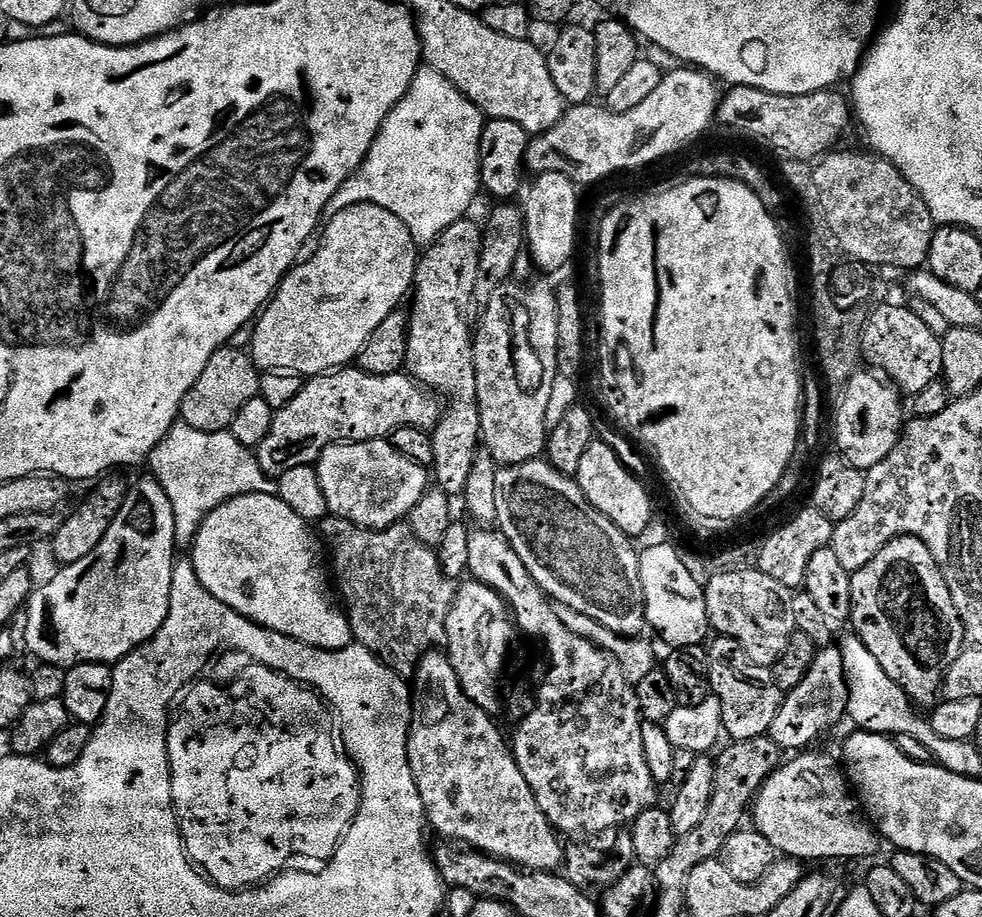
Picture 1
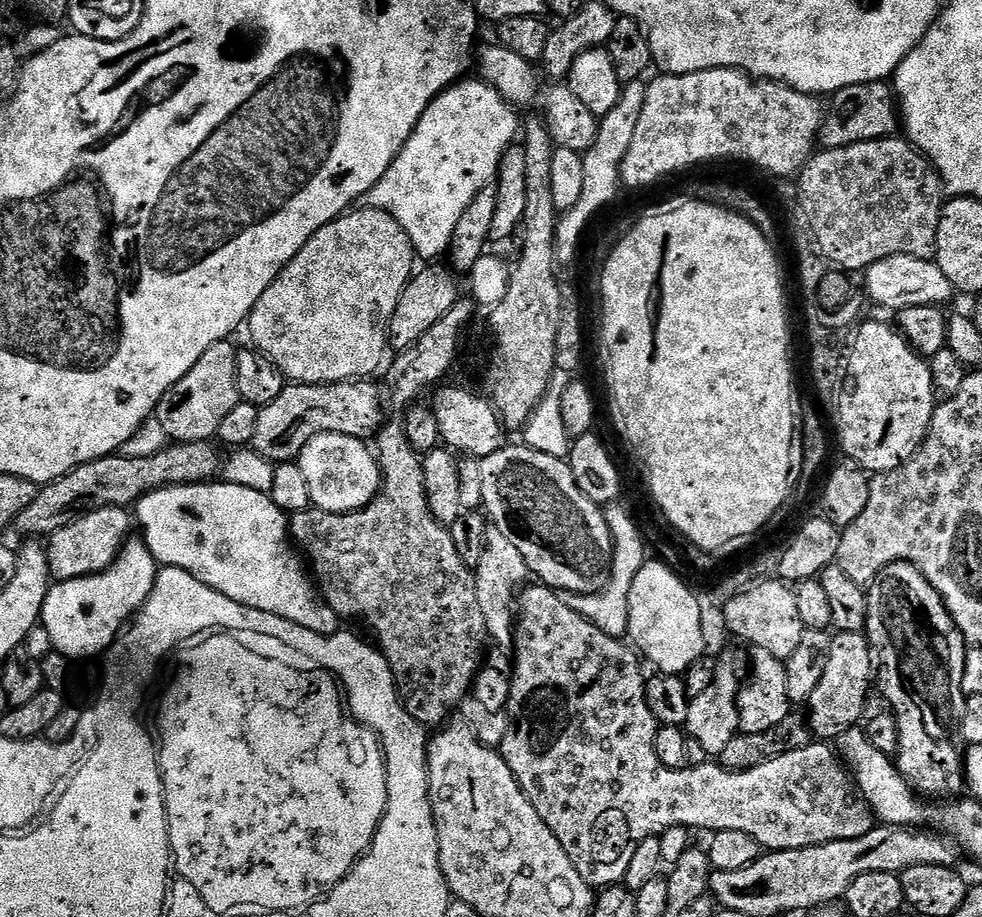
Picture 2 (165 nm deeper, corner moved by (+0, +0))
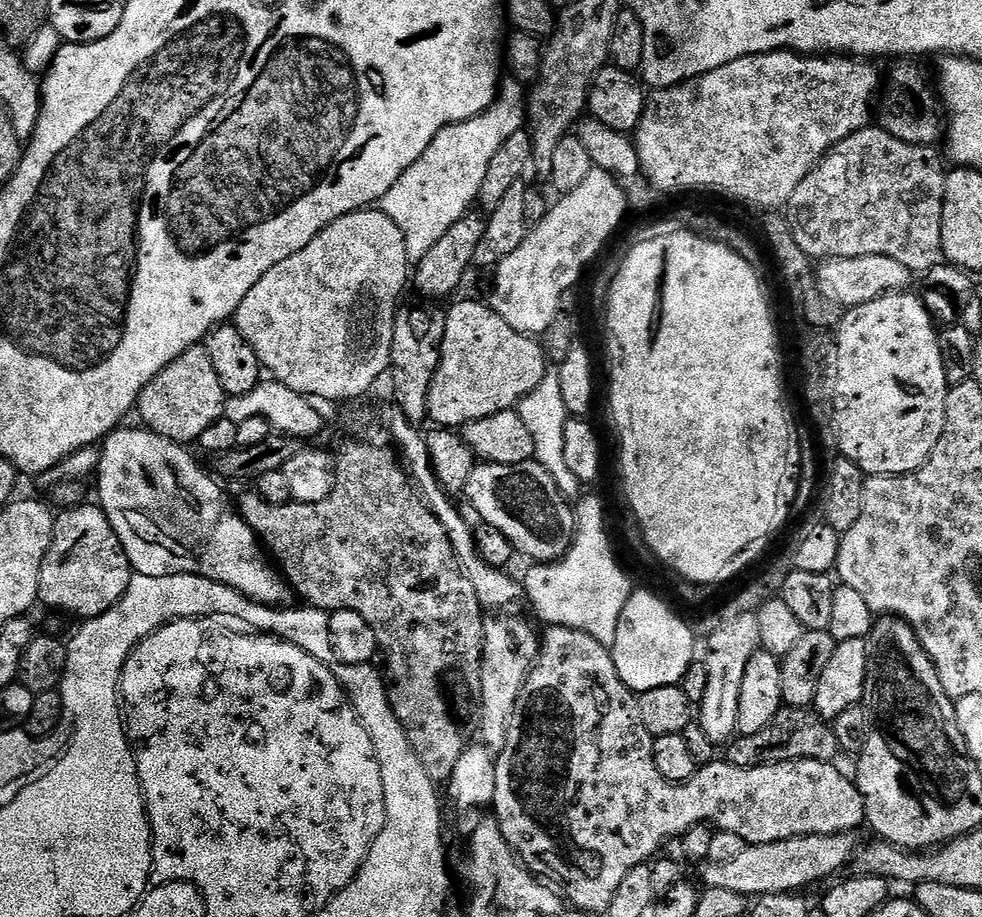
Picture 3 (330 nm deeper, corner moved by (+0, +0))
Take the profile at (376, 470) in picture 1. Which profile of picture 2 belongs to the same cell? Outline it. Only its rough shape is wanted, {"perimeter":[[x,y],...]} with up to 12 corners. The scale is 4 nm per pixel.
{"perimeter":[[329,432],[298,463],[315,507],[364,508],[382,483],[361,437]]}

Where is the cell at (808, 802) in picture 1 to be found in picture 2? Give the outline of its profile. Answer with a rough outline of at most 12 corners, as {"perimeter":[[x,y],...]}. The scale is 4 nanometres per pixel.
{"perimeter":[[518,596],[498,751],[593,889],[671,828],[874,826],[824,742],[662,766],[629,645]]}

